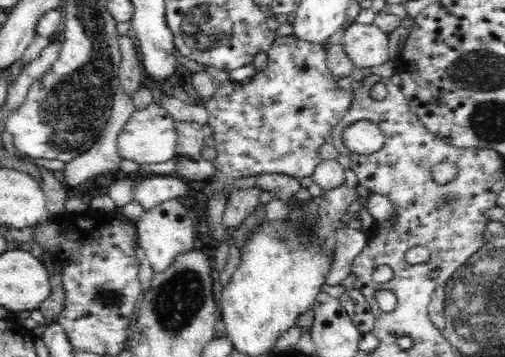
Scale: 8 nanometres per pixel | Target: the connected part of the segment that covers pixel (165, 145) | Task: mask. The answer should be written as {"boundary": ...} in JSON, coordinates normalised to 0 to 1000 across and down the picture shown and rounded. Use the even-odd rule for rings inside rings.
{"boundary":[[[301,286],[279,308],[261,314],[253,345],[234,373],[232,412],[246,448],[273,459],[325,457],[343,445],[352,406],[349,336],[313,289]]]}

